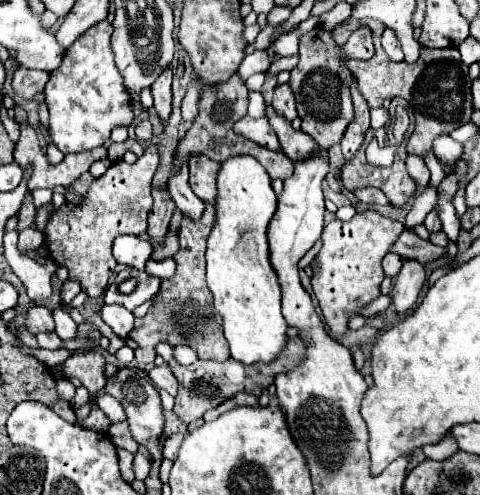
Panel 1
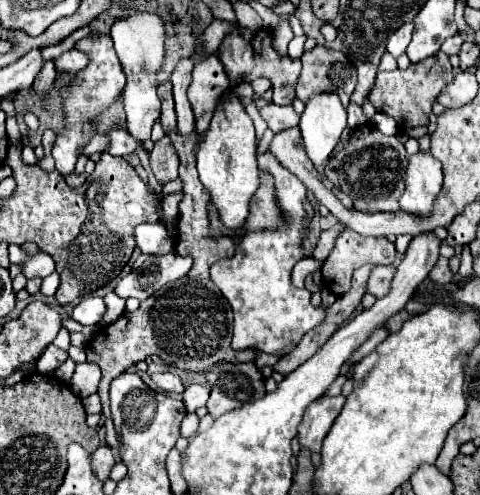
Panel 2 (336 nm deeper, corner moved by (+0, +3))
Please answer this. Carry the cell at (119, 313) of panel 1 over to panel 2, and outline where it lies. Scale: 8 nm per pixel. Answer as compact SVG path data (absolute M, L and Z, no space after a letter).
M84 296L72 310L72 318L84 326L94 326L102 320L106 308L104 300L98 296Z

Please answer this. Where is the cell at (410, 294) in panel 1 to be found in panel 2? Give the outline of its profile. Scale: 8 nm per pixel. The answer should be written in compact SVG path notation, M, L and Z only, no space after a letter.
M416 152L408 158L406 190L400 198L400 208L412 214L426 216L442 188L442 164L430 152Z

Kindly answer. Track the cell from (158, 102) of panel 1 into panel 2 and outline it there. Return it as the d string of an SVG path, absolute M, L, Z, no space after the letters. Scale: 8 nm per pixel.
M164 136L160 142L154 144L150 152L150 166L154 170L154 176L158 178L160 184L166 184L174 178L178 178L178 154L170 142L168 136Z

